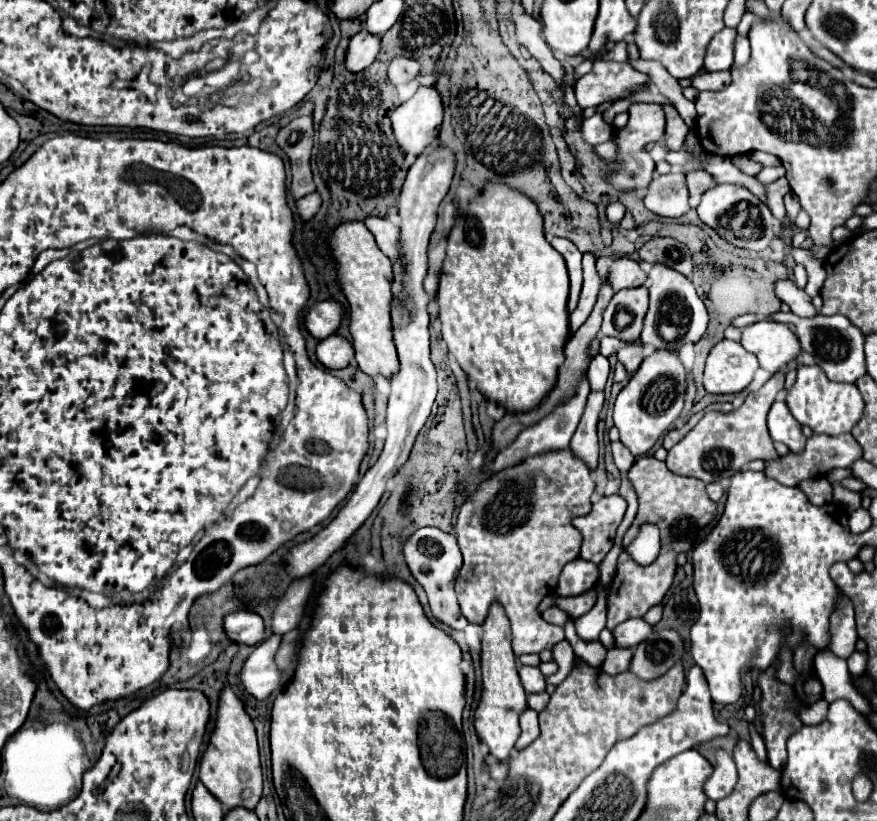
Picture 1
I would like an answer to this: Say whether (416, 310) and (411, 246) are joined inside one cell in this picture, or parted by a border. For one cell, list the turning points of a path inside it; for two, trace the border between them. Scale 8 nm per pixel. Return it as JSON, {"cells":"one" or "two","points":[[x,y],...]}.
{"cells":"one","points":[[415,278]]}

